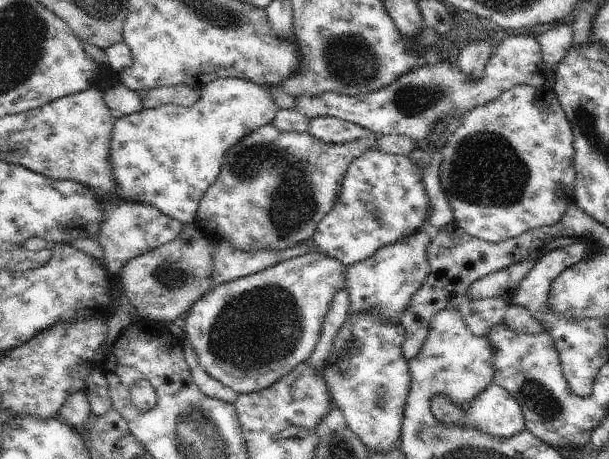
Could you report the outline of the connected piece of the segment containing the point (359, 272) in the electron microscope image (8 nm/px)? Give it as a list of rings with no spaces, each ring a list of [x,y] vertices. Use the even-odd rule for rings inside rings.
[[[422,225],[415,233],[379,248],[367,259],[348,265],[345,288],[350,293],[349,314],[374,311],[385,321],[400,322],[410,298],[416,294],[428,276],[427,246],[431,239],[426,225]]]

